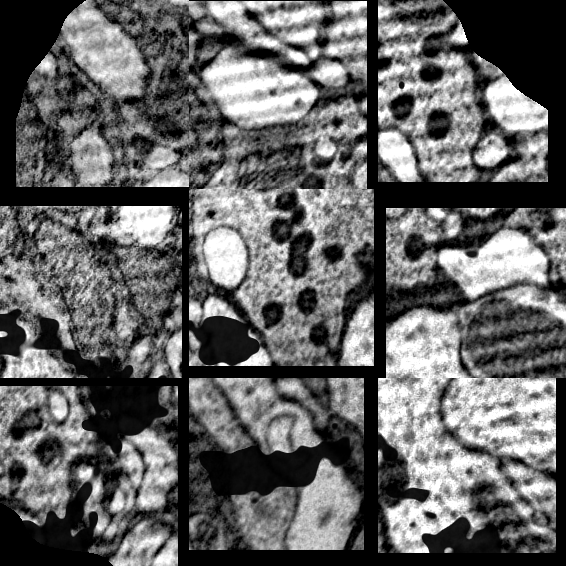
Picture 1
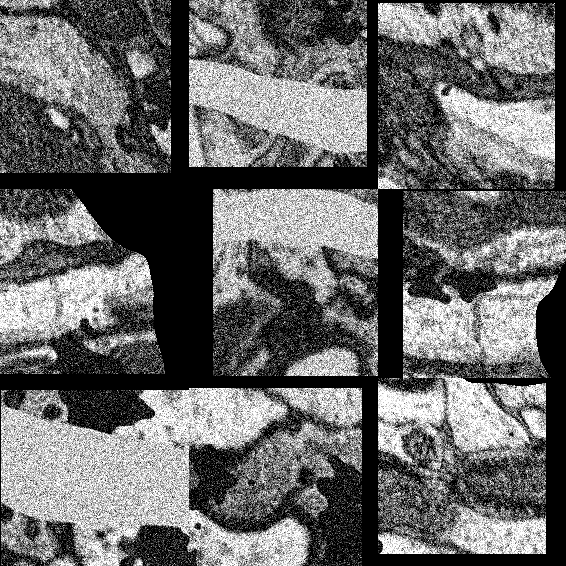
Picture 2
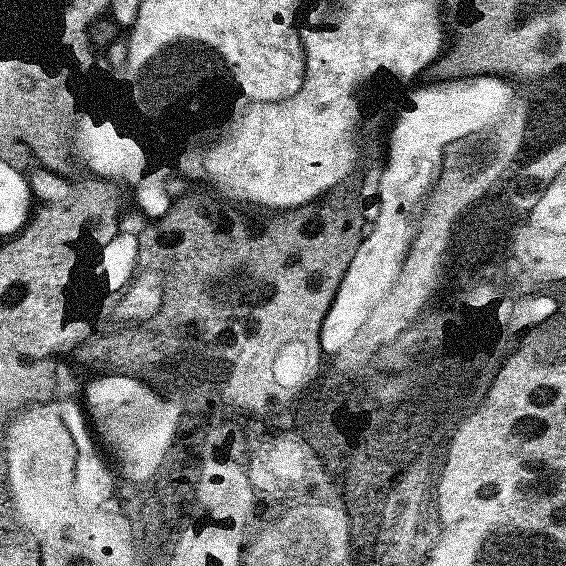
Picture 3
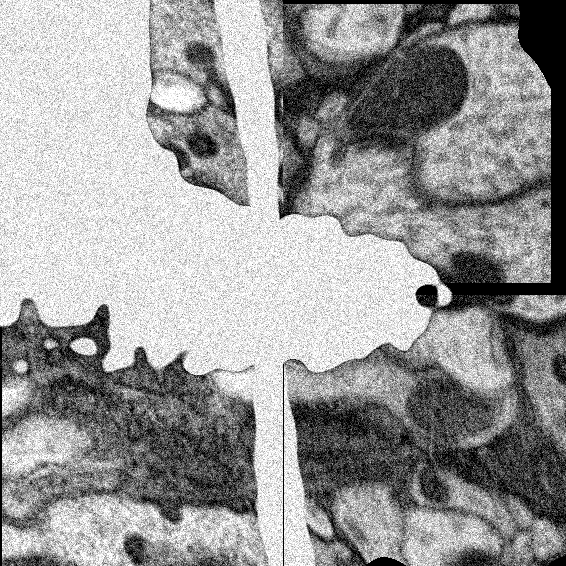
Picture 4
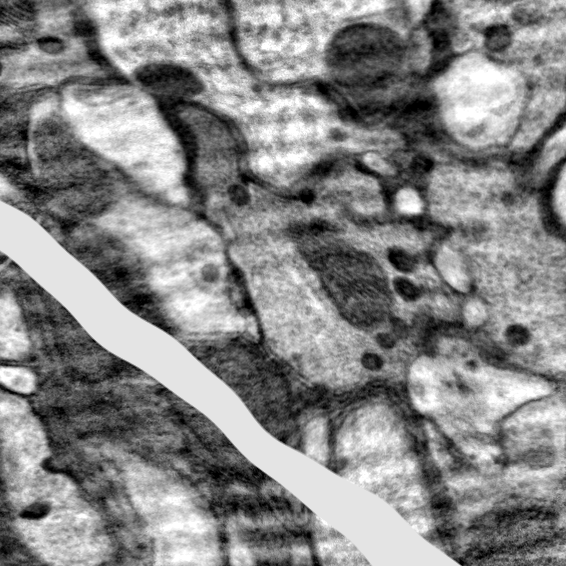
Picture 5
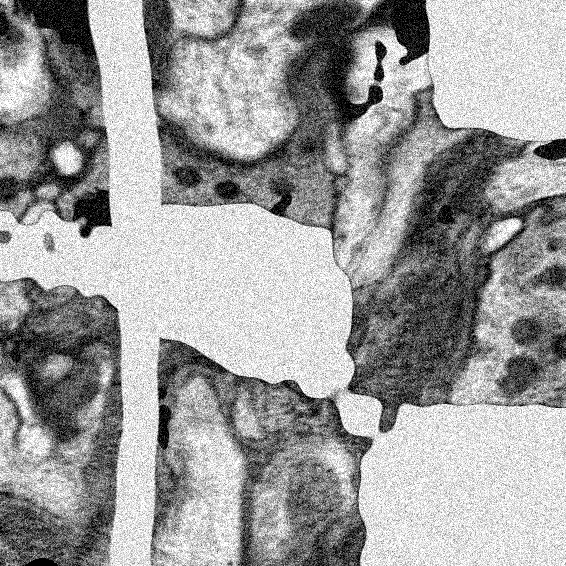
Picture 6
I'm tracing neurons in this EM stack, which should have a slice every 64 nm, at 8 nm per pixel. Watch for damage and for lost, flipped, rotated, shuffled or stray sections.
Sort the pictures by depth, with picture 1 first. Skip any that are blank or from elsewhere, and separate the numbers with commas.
1, 3, 6, 4, 5, 2

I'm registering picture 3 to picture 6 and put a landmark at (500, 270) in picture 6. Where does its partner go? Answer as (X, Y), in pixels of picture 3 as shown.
(532, 346)

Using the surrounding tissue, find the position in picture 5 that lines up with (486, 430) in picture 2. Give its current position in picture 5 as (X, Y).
(1, 323)

